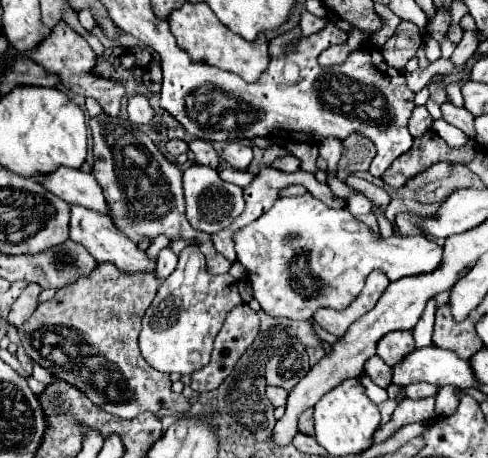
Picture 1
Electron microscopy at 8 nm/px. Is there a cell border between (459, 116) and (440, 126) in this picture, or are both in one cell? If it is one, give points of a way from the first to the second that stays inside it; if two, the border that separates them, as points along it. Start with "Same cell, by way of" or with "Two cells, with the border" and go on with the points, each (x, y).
Two cells, with the border (442, 118), (447, 123), (461, 129), (470, 140)

